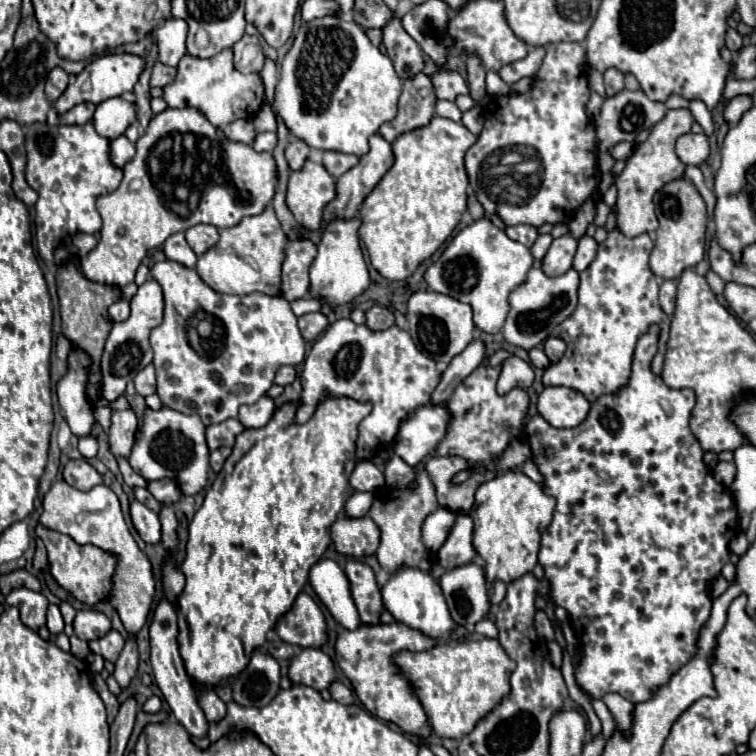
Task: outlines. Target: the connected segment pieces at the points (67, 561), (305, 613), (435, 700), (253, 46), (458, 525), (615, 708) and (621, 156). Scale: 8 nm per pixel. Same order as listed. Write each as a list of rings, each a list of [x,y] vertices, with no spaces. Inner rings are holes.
[[[42,524],[36,526],[36,536],[42,538],[48,548],[48,562],[50,562],[52,576],[74,598],[92,606],[110,594],[112,574],[114,574],[114,566],[116,566],[116,560],[110,554],[106,554],[104,550],[100,550],[98,546],[92,546],[92,544],[80,546],[70,536],[54,532],[50,528],[42,528]]]
[[[306,592],[298,594],[292,610],[278,622],[276,634],[302,648],[322,648],[328,642],[324,614]]]
[[[494,638],[444,642],[426,652],[400,652],[394,662],[410,678],[434,734],[456,740],[470,734],[482,716],[490,714],[510,694],[510,672],[514,672],[514,660]]]
[[[244,34],[236,44],[234,44],[234,68],[242,74],[250,72],[262,72],[264,68],[264,54],[258,36],[248,36]]]
[[[468,514],[456,516],[450,534],[436,556],[438,556],[438,564],[444,566],[446,570],[472,562],[476,550],[472,546],[472,518]]]
[[[606,694],[604,696],[604,704],[608,706],[608,710],[612,712],[612,716],[614,716],[614,720],[616,720],[616,728],[618,730],[628,730],[630,728],[630,724],[632,724],[632,708],[634,708],[634,704],[632,702],[628,702],[626,698],[622,698],[622,702],[612,702],[612,696],[614,694]]]
[[[620,142],[620,144],[616,144],[616,146],[610,150],[610,154],[612,154],[614,160],[628,160],[628,156],[632,154],[632,148],[634,148],[634,144],[630,144],[630,142]]]

